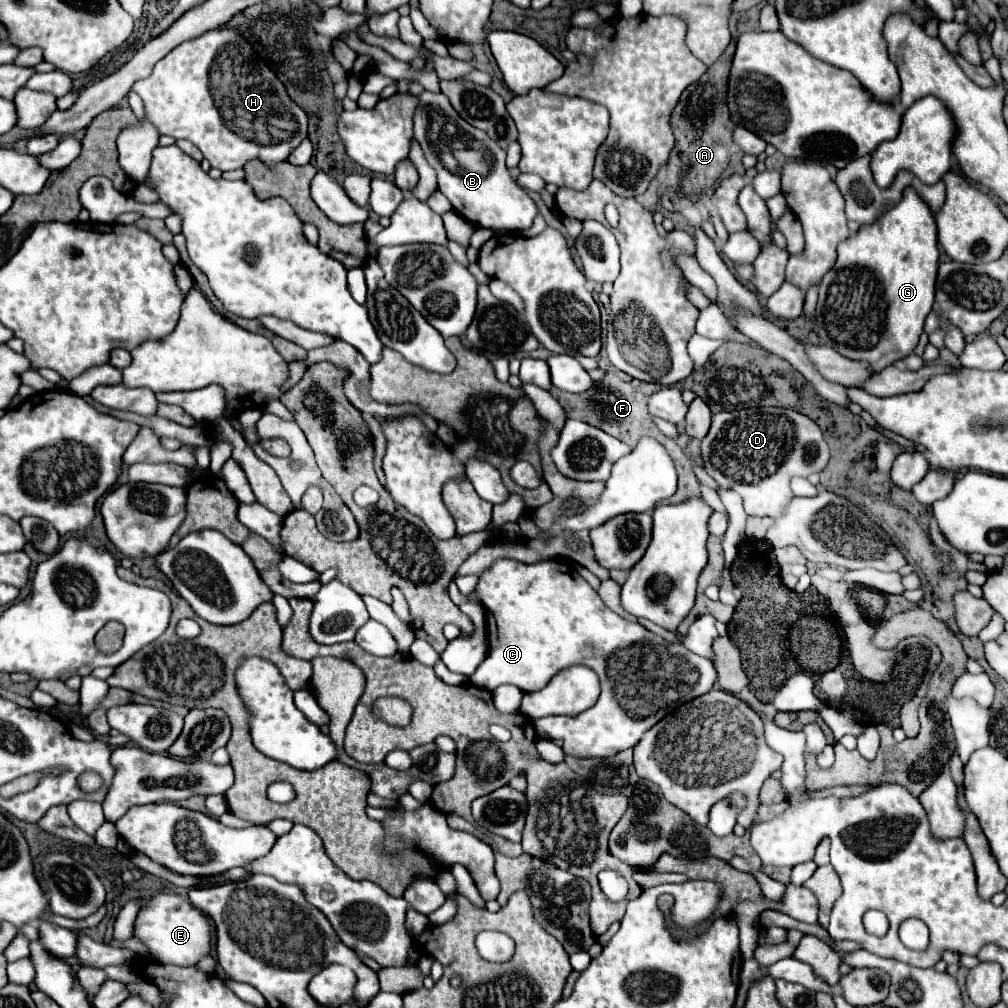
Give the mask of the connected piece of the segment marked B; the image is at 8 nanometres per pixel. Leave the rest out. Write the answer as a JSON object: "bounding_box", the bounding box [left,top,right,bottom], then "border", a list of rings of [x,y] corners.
{"bounding_box":[414,90,538,230],"border":[[[424,90],[416,98],[418,98],[418,108],[414,114],[414,138],[420,142],[428,164],[438,172],[438,190],[450,200],[454,210],[458,210],[460,216],[464,216],[472,224],[484,228],[528,230],[538,214],[538,208],[534,200],[526,194],[526,190],[520,188],[516,180],[510,176],[506,168],[506,152],[500,146],[496,146],[496,142],[492,142],[492,138],[488,138],[484,130],[476,130],[466,120],[462,120],[442,92]]]}

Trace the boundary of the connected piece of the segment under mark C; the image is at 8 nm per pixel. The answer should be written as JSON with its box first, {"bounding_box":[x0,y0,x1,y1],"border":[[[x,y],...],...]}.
{"bounding_box":[470,560,716,758],"border":[[[498,560],[494,562],[478,580],[478,586],[476,586],[476,594],[480,596],[482,600],[482,606],[486,608],[486,618],[488,618],[488,636],[490,636],[490,654],[488,658],[478,666],[478,670],[470,676],[470,682],[474,686],[480,686],[480,688],[486,688],[486,690],[494,690],[502,684],[512,684],[512,686],[518,686],[524,693],[530,693],[538,690],[542,690],[550,678],[568,668],[568,666],[574,666],[574,664],[584,664],[584,666],[590,666],[598,676],[600,676],[600,686],[602,686],[602,692],[600,692],[600,698],[598,702],[584,710],[582,714],[578,716],[544,716],[544,718],[536,718],[532,724],[536,728],[538,734],[546,734],[550,740],[564,740],[564,752],[570,754],[570,756],[576,756],[576,758],[610,758],[612,754],[618,754],[626,748],[632,748],[636,746],[636,742],[640,742],[642,734],[646,730],[650,730],[656,722],[660,722],[666,714],[670,714],[672,710],[676,710],[676,706],[682,706],[684,702],[708,692],[714,688],[714,680],[716,680],[716,668],[714,668],[714,662],[708,660],[708,658],[702,658],[694,652],[690,652],[680,640],[678,642],[666,642],[662,636],[646,630],[642,624],[638,622],[630,622],[630,620],[624,620],[622,616],[618,616],[616,612],[612,612],[602,600],[600,596],[592,590],[592,586],[578,574],[576,570],[576,564],[570,564],[570,562],[556,562],[556,560],[544,560],[544,562],[534,562],[534,564],[522,564],[522,562],[516,562],[516,560]]]}

